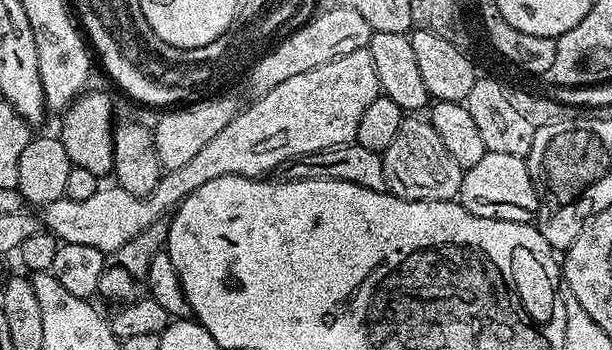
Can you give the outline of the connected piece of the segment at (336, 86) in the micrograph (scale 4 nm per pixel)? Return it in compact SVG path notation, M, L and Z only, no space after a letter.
M366 47L357 49L357 53L345 53L345 57L317 65L309 73L297 73L297 77L289 77L289 81L281 81L281 85L264 95L252 98L252 103L244 111L242 108L190 161L172 171L164 170L157 189L145 197L133 197L133 193L125 193L118 185L103 185L83 201L64 197L44 206L42 223L60 243L93 245L93 249L104 253L116 251L133 241L137 233L149 229L153 221L164 218L186 195L201 189L205 181L226 175L259 177L274 172L274 167L290 159L299 161L305 155L355 142L365 109L380 94L377 69Z

